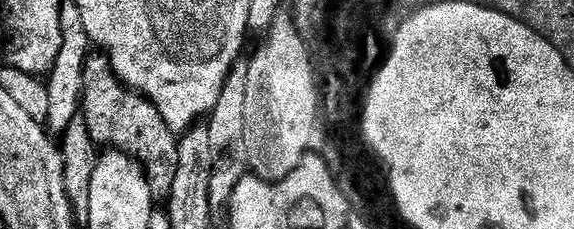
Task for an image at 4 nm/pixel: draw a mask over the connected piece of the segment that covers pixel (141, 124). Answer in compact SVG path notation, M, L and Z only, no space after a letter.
M92 54L86 61L81 113L90 137L96 144L107 143L106 146L112 150L120 151L139 163L147 179L152 200L165 201L170 198L180 156L178 136L166 125L155 105L120 82L104 54Z

